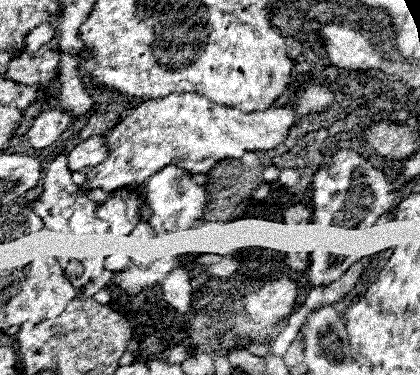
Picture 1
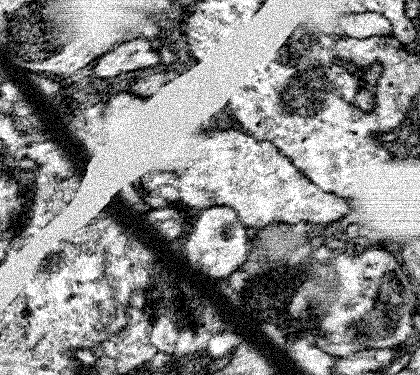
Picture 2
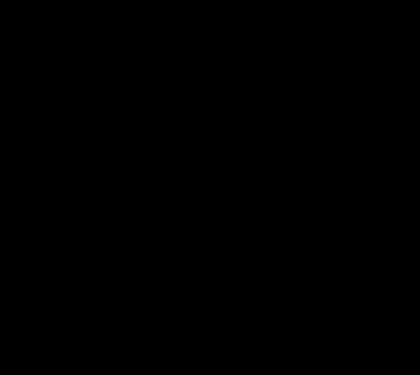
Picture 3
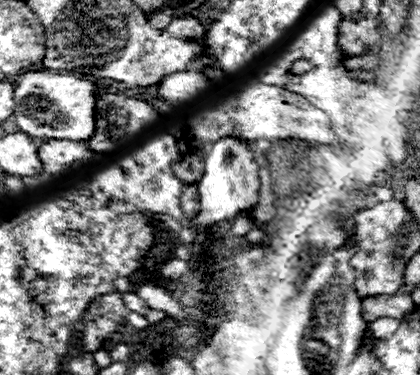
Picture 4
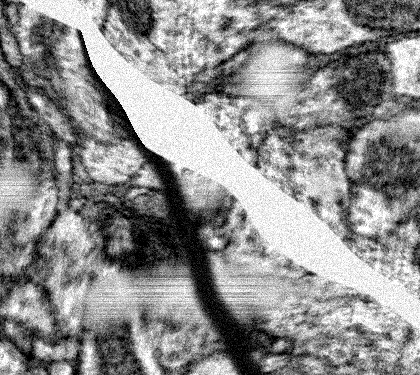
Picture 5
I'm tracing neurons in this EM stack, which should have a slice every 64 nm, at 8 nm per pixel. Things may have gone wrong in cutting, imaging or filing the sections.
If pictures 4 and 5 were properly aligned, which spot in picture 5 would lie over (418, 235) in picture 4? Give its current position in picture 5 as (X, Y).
(35, 262)

